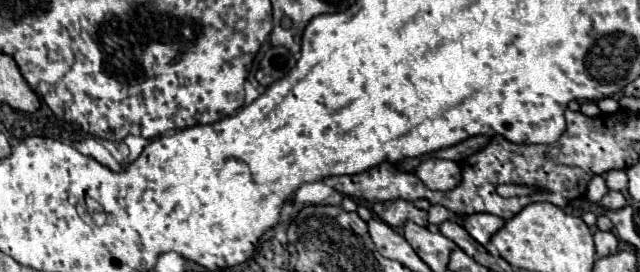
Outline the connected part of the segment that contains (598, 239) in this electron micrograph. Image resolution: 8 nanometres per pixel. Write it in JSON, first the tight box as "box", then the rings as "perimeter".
{"box":[594,230,618,256],"perimeter":[[[596,230],[594,232],[594,244],[596,244],[596,254],[606,256],[618,250],[618,238],[610,230]]]}

